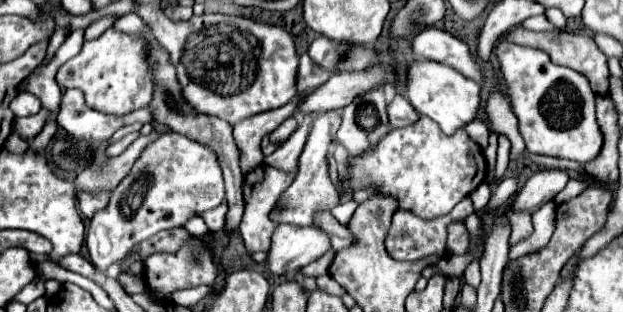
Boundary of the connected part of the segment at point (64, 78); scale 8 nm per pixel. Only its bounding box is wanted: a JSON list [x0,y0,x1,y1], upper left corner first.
[57,28,155,118]

